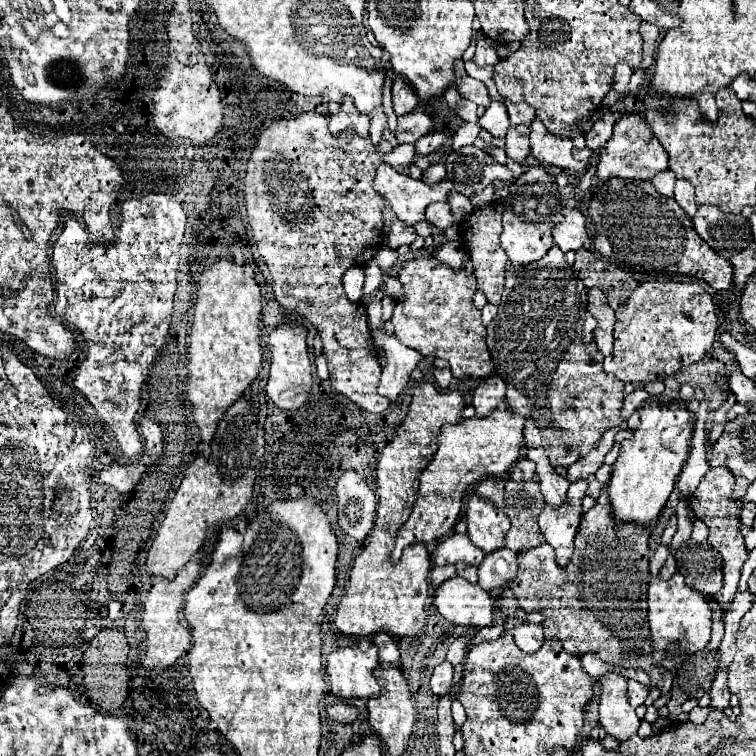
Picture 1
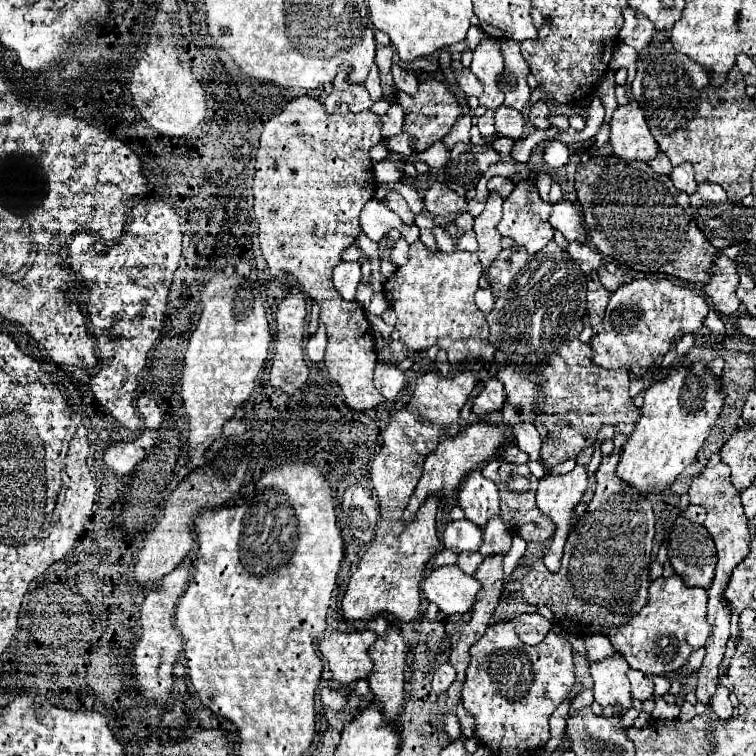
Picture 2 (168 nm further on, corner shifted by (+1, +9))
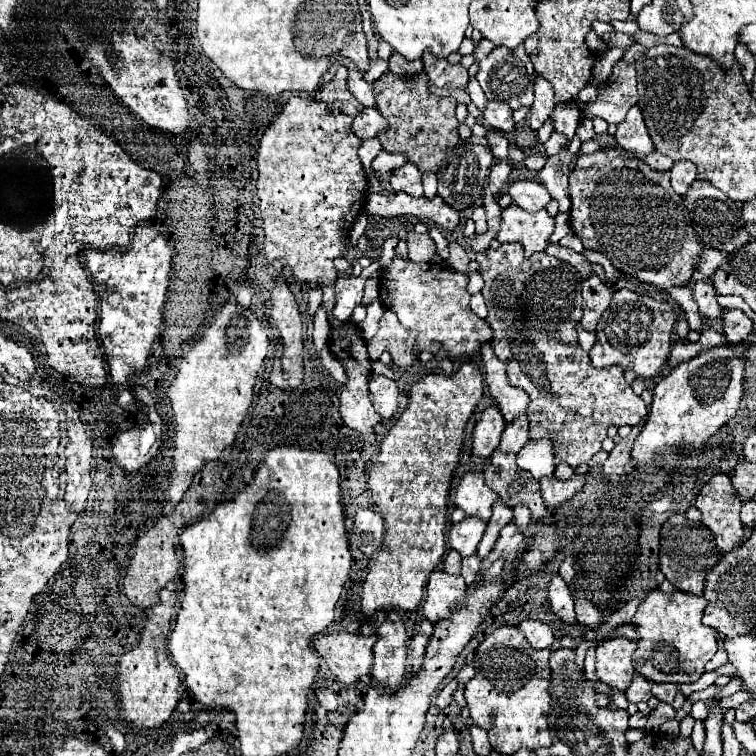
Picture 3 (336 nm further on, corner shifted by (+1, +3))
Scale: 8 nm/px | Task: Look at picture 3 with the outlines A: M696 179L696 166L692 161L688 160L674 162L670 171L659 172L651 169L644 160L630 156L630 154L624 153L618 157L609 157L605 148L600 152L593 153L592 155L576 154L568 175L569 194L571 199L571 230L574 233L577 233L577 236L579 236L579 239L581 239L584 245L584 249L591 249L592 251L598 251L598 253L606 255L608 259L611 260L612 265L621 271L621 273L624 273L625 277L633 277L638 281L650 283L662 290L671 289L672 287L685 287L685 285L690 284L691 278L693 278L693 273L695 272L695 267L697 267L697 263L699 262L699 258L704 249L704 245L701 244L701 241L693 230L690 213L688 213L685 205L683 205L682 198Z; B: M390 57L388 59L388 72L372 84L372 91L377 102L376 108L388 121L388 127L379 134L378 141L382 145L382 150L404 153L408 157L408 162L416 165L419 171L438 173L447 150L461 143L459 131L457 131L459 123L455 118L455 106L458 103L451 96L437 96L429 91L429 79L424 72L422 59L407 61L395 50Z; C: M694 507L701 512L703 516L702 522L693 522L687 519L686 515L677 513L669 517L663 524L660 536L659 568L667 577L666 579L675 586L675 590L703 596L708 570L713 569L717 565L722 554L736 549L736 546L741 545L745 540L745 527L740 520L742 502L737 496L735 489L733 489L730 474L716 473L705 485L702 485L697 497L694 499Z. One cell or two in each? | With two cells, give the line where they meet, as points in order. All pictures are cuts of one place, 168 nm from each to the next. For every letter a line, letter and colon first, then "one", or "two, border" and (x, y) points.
A: two, border (670, 171), (670, 186), (682, 195)
B: two, border (388, 72), (390, 71), (404, 77), (423, 72)
C: two, border (701, 522), (708, 528), (717, 548), (722, 553)

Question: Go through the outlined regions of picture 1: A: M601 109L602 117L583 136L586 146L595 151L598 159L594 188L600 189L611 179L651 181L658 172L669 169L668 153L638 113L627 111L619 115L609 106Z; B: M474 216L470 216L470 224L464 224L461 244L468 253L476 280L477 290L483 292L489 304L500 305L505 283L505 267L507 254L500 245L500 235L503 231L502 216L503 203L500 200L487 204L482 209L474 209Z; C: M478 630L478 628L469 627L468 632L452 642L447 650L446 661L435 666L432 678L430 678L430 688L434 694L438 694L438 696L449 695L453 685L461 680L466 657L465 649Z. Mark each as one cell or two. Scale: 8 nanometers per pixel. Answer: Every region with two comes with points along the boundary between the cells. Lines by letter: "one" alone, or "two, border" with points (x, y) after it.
A: two, border (619, 115), (613, 123), (611, 135), (604, 145), (595, 152)
B: one
C: two, border (446, 661), (454, 668), (453, 684)

